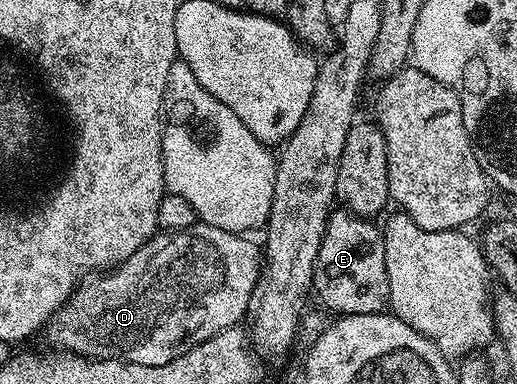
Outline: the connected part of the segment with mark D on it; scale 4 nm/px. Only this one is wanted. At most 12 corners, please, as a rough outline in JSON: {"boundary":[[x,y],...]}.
{"boundary":[[196,222],[88,273],[52,347],[163,366],[247,315],[265,256]]}

